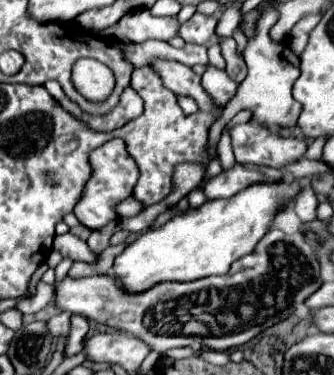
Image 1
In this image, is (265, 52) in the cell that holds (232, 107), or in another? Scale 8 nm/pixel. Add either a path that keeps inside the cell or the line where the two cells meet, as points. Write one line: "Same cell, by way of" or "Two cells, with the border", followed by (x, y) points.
Same cell, by way of (263, 75), (272, 65)

